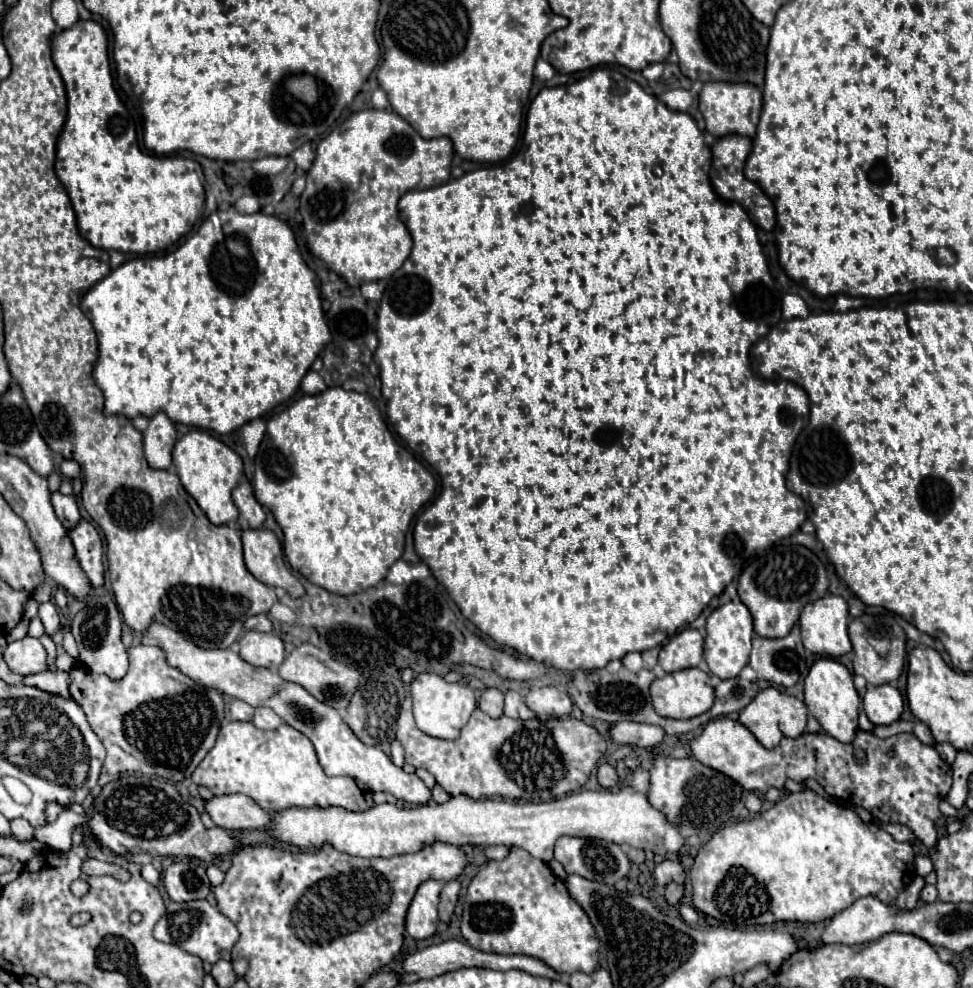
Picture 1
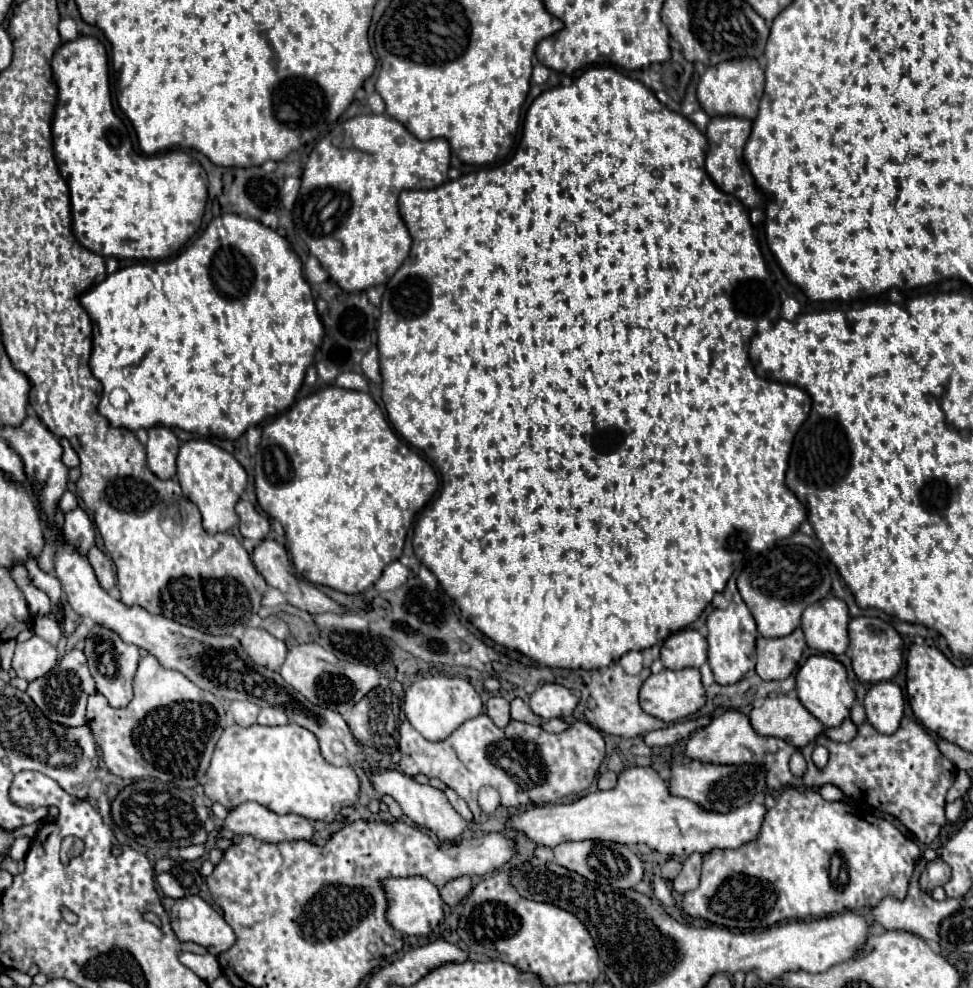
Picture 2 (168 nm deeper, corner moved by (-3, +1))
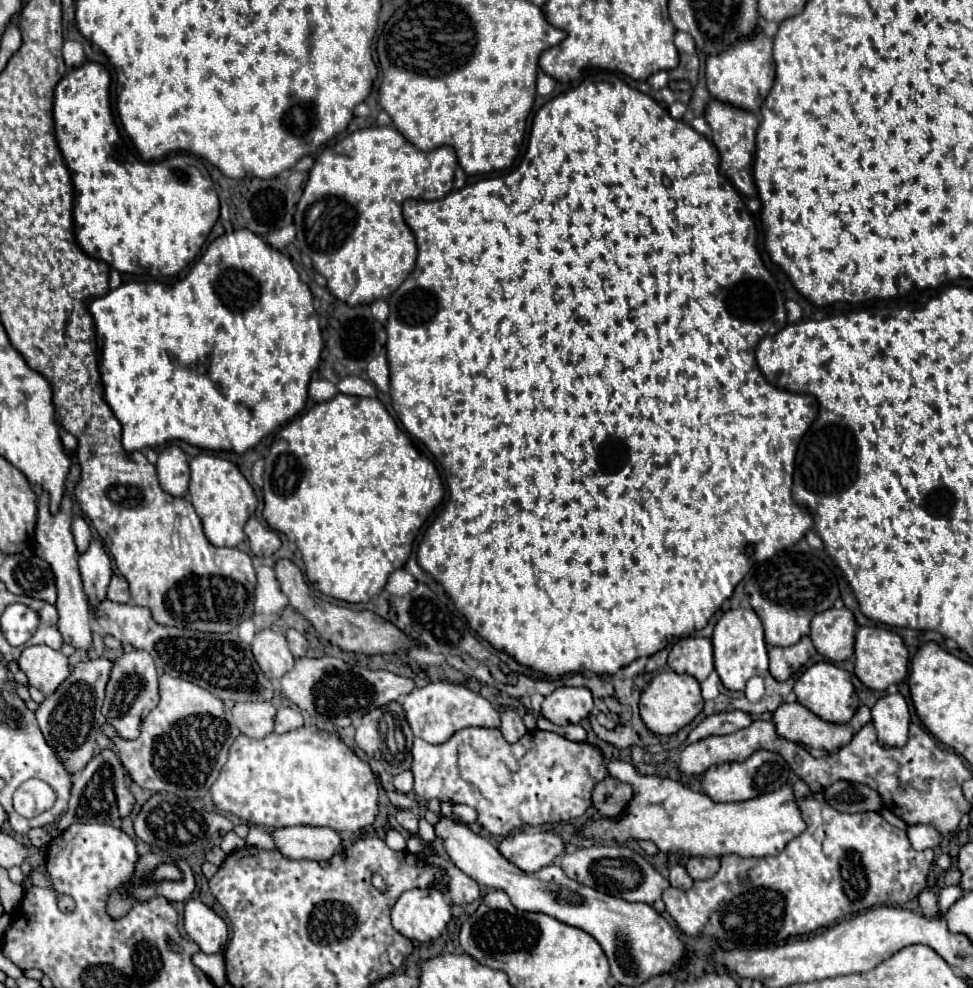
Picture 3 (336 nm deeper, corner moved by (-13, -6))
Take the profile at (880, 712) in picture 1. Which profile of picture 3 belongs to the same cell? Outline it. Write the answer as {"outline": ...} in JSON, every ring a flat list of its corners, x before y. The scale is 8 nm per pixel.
{"outline":[[897,691,893,695,881,697,871,709,873,725,879,735,881,745,903,747,909,733,909,707,905,697]]}

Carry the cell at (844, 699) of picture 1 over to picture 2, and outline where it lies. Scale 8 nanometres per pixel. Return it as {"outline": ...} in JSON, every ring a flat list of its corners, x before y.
{"outline":[[823,654,809,656,805,660,805,664,799,668,799,672,795,676,795,692,797,692,797,698,801,700,801,704,827,728,841,726,841,722,845,718,849,718,851,706,855,702,855,692,849,686,845,666,841,662,837,662,835,658,823,656]]}

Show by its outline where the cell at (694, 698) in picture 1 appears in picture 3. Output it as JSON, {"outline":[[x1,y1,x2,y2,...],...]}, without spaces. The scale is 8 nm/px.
{"outline":[[661,671,653,677,649,687,641,693,639,709,643,723,655,733,655,735,673,735,685,725,689,725,701,711,705,701,701,699,701,687,699,681,691,675,679,675,675,671]]}

